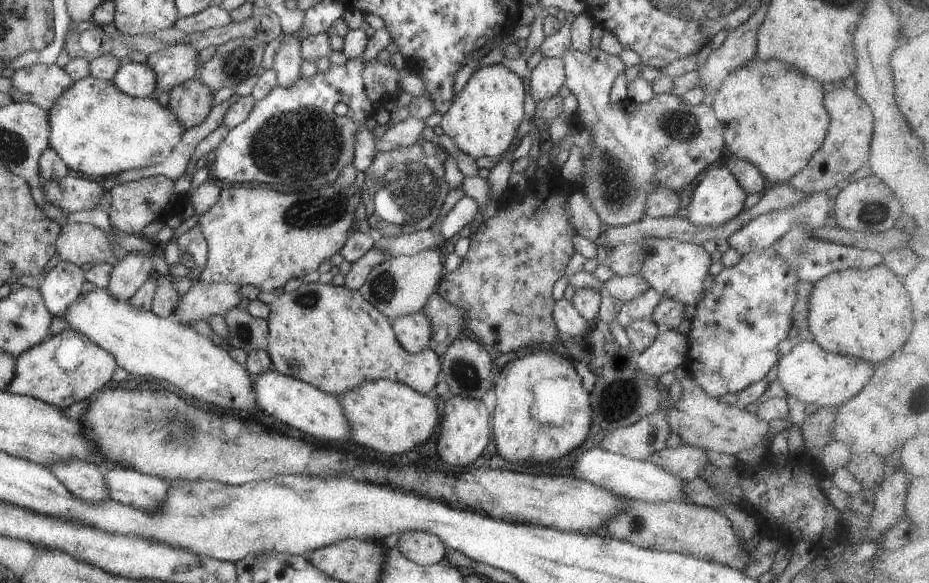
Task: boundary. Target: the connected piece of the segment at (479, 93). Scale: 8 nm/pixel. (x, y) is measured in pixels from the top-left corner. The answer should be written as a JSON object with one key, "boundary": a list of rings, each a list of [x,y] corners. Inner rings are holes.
{"boundary":[[[496,64],[480,68],[452,100],[450,109],[442,115],[440,125],[458,148],[474,159],[496,158],[511,146],[524,120],[524,82],[506,66]]]}

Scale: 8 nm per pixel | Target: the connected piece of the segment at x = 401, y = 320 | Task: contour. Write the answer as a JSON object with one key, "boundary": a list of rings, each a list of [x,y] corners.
{"boundary":[[[419,311],[392,320],[392,327],[398,342],[409,354],[426,350],[432,340],[432,320]]]}

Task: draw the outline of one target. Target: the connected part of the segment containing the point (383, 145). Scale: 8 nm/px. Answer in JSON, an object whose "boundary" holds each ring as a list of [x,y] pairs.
{"boundary":[[[410,116],[390,127],[382,137],[375,138],[376,150],[377,152],[384,152],[412,146],[420,136],[423,136],[425,127],[424,121]]]}

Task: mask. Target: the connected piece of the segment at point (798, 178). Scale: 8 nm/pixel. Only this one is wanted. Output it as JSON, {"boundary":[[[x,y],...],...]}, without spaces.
{"boundary":[[[843,86],[824,94],[824,107],[830,116],[826,139],[803,170],[786,184],[808,195],[820,190],[829,190],[850,174],[869,163],[870,144],[873,138],[874,116],[859,94]]]}

